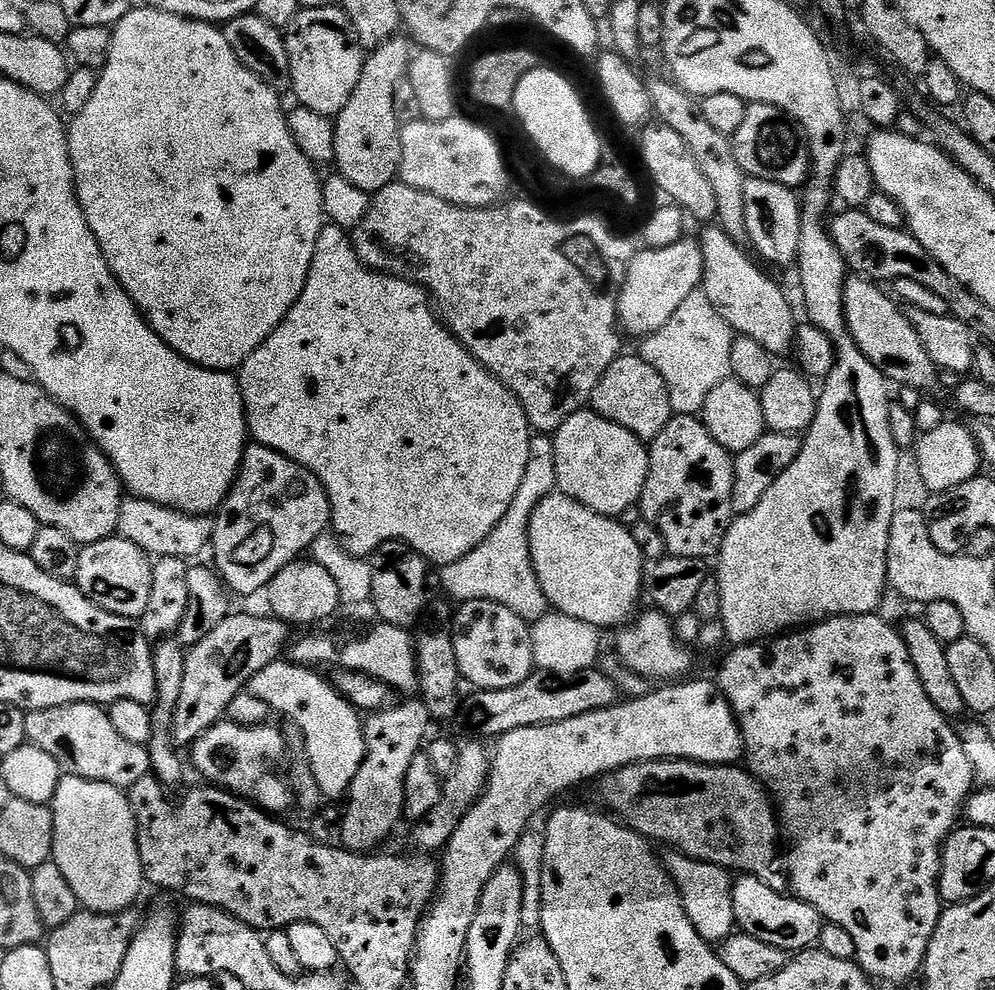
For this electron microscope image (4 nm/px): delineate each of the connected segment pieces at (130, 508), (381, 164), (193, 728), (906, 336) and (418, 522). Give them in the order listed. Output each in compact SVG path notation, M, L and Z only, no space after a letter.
M128 498L122 509L118 536L119 539L134 542L149 557L165 556L196 562L204 551L207 553L212 547L213 527L213 521L207 515L181 511L156 500Z
M398 34L391 40L380 44L367 53L362 78L339 116L335 117L336 125L336 159L334 161L339 175L345 176L354 186L358 186L364 192L375 194L381 192L387 184L397 179L400 170L400 134L402 120L396 117L396 91L400 83L405 83L408 70L414 57L414 44L411 39L405 38L398 42Z
M230 614L202 642L191 645L186 655L186 674L182 677L182 694L172 717L174 740L177 745L191 746L198 737L206 734L215 724L225 719L228 707L239 692L248 687L250 678L258 670L266 670L275 660L281 659L284 639L289 629L275 618L263 620L260 616Z
M859 274L849 277L849 280L847 277L842 284L844 322L847 335L852 335L852 340L856 343L853 345L874 367L879 368L893 385L901 384L904 388L934 387L938 369L930 360L922 338L918 338L918 330L914 330L909 313L891 295L888 297L880 289L883 287L879 283Z
M335 226L325 227L324 235L318 238L312 269L298 302L294 302L274 334L270 334L270 338L266 338L266 342L262 342L262 346L258 346L258 350L246 358L244 365L238 369L238 379L251 439L309 468L319 478L332 507L331 531L339 536L347 552L361 558L371 557L371 552L378 551L391 540L401 540L404 546L433 565L458 562L458 558L470 554L470 550L479 546L490 530L502 522L502 514L510 510L510 502L514 502L514 494L518 494L522 486L526 462L530 462L530 442L534 432L517 396L456 341L455 336L438 319L428 293L419 284L395 274L365 268L356 257L349 233Z

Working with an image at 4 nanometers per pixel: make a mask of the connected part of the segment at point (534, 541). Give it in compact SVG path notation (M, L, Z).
M559 490L538 502L530 518L530 554L536 577L548 596L549 605L555 611L564 612L601 630L623 625L637 611L640 583L643 580L645 583L646 580L644 556L640 553L640 544L632 537L631 530L623 528L620 523L619 519L603 516L582 506Z

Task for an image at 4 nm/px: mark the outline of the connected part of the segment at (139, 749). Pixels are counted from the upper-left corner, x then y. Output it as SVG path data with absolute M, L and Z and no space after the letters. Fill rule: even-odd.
M67 704L57 708L29 712L26 715L26 734L28 735L27 743L46 750L46 754L53 756L61 766L70 770L73 776L109 784L121 790L130 790L134 786L134 782L138 782L138 778L149 775L152 771L147 747L122 738L122 734L114 726L114 722L110 722L107 711L98 704Z

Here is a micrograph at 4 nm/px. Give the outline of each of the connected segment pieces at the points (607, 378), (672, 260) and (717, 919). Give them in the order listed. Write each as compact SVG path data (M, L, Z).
M621 354L612 363L594 390L590 408L602 418L622 426L622 430L630 430L630 434L645 442L656 440L674 415L666 382L662 382L658 370L654 370L654 366L650 366L650 362L646 362L640 354Z
M685 238L674 246L644 250L633 259L628 267L628 276L620 287L620 322L625 333L633 332L637 338L648 336L652 332L662 330L670 318L674 318L674 310L690 298L704 283L704 250L699 239Z
M675 850L669 851L666 856L666 867L668 875L684 904L686 914L698 930L698 934L709 944L716 946L728 939L737 931L738 923L732 897L732 886L734 883L729 869L720 868L716 864L707 864L701 860L695 860L684 853Z

